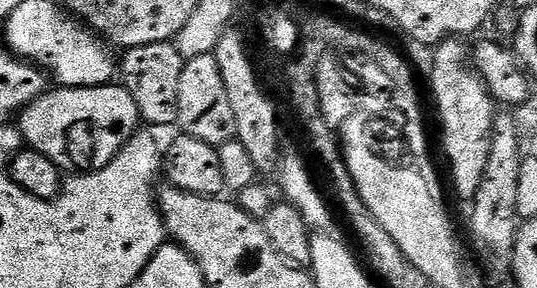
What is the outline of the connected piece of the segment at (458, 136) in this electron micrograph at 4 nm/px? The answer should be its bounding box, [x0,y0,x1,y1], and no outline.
[431,38,497,198]

